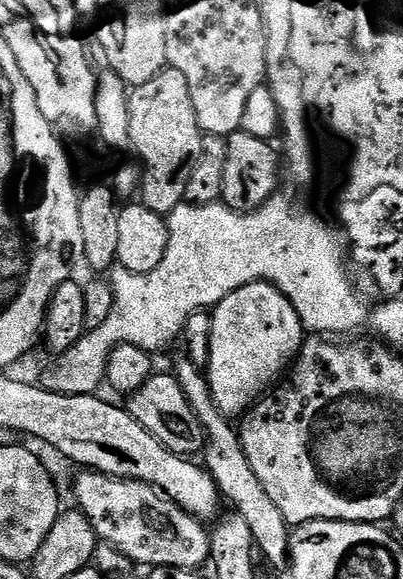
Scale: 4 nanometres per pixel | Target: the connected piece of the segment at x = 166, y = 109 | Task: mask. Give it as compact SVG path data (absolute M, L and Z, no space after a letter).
M165 68L154 76L154 80L146 80L146 84L135 87L129 93L128 107L128 140L131 149L136 149L142 167L138 178L139 201L150 212L167 216L184 202L190 172L194 172L194 164L198 164L198 156L202 156L205 133L198 124L194 100L190 100L190 84L186 84L186 76L182 76L182 72Z

